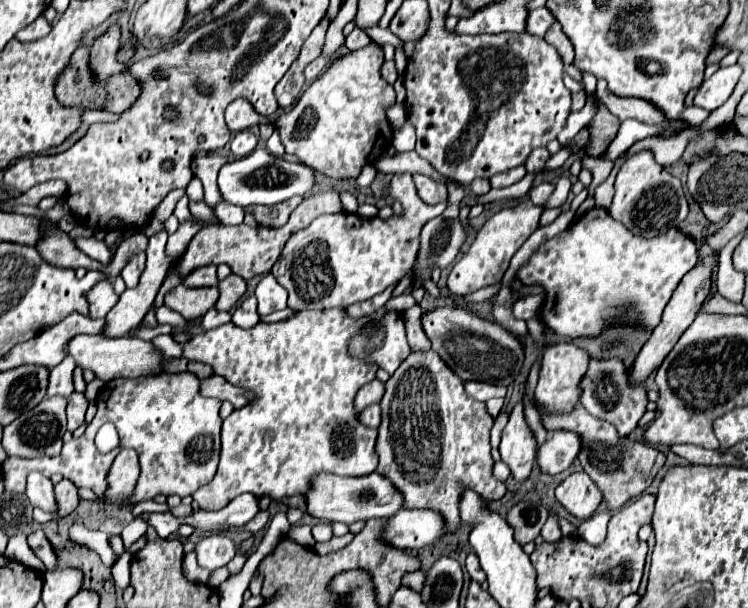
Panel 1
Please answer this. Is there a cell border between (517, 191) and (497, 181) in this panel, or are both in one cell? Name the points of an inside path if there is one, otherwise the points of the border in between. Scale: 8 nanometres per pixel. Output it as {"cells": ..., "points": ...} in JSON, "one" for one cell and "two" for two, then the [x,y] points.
{"cells":"two","points":[[491,188],[501,189],[512,186],[513,184],[520,182],[525,177],[525,174],[527,174],[527,172]]}

